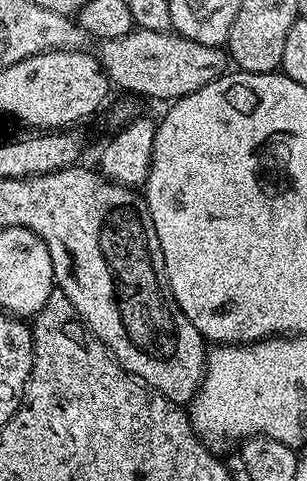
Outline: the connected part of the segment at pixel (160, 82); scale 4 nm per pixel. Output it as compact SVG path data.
M134 29L126 33L126 37L101 39L95 44L94 54L100 60L100 67L108 74L108 82L113 88L121 87L124 93L134 91L145 95L148 99L168 99L175 101L202 89L202 85L210 85L219 75L225 74L230 67L230 56L224 47L198 45L198 41L190 41L186 37L169 31L142 31Z

